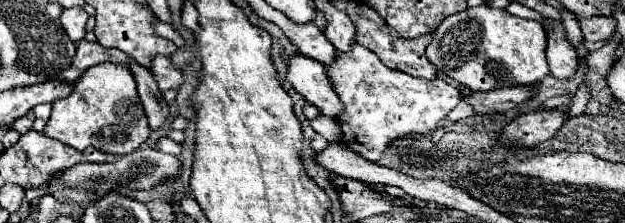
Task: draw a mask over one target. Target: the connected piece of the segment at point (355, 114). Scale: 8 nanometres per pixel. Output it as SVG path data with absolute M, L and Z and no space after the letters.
M355 42L349 52L337 52L335 60L327 64L325 70L343 104L343 110L337 116L337 122L341 124L341 140L351 152L371 162L381 158L389 142L405 134L431 134L461 100L457 88L447 82L439 78L415 78L391 70L371 50Z

